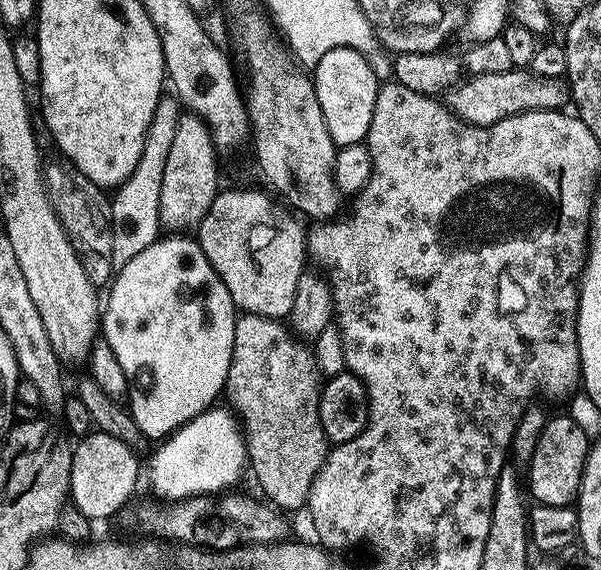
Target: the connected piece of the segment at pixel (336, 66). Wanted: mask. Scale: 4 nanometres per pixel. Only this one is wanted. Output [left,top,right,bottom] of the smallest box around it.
[313,49,375,147]

